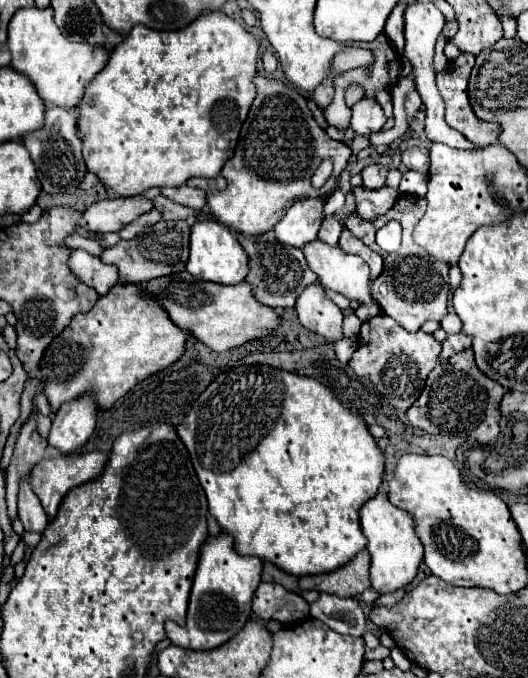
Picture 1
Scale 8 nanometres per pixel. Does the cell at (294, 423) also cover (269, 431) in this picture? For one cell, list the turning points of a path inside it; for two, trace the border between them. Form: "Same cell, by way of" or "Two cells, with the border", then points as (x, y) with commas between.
Same cell, by way of (284, 433)

